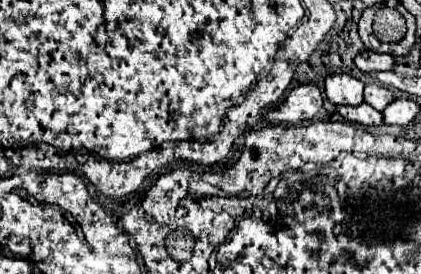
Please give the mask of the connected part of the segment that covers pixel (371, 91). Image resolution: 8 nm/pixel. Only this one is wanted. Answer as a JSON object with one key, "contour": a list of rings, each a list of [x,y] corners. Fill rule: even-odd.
{"contour":[[[368,83],[364,87],[364,101],[368,105],[372,105],[376,111],[384,111],[384,107],[394,101],[394,95],[392,95],[392,91],[388,87],[382,87],[382,85],[376,85],[376,83]]]}

